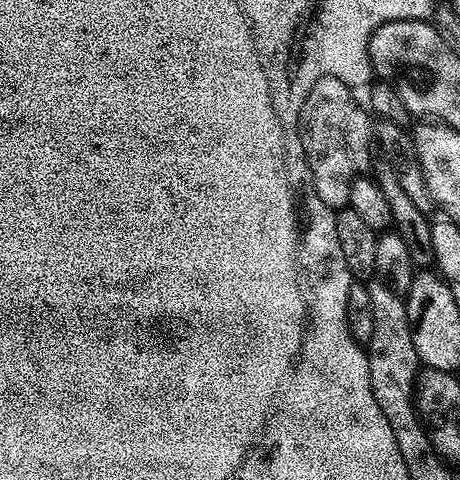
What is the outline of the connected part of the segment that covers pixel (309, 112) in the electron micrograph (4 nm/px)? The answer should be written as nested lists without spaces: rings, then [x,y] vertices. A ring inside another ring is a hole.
[[[330,77],[318,80],[310,88],[306,104],[302,104],[298,123],[300,149],[304,151],[306,170],[312,173],[311,189],[333,208],[348,206],[353,182],[367,175],[373,165],[374,122],[369,111],[363,105],[360,107],[352,94],[355,94],[353,87],[342,80]]]

